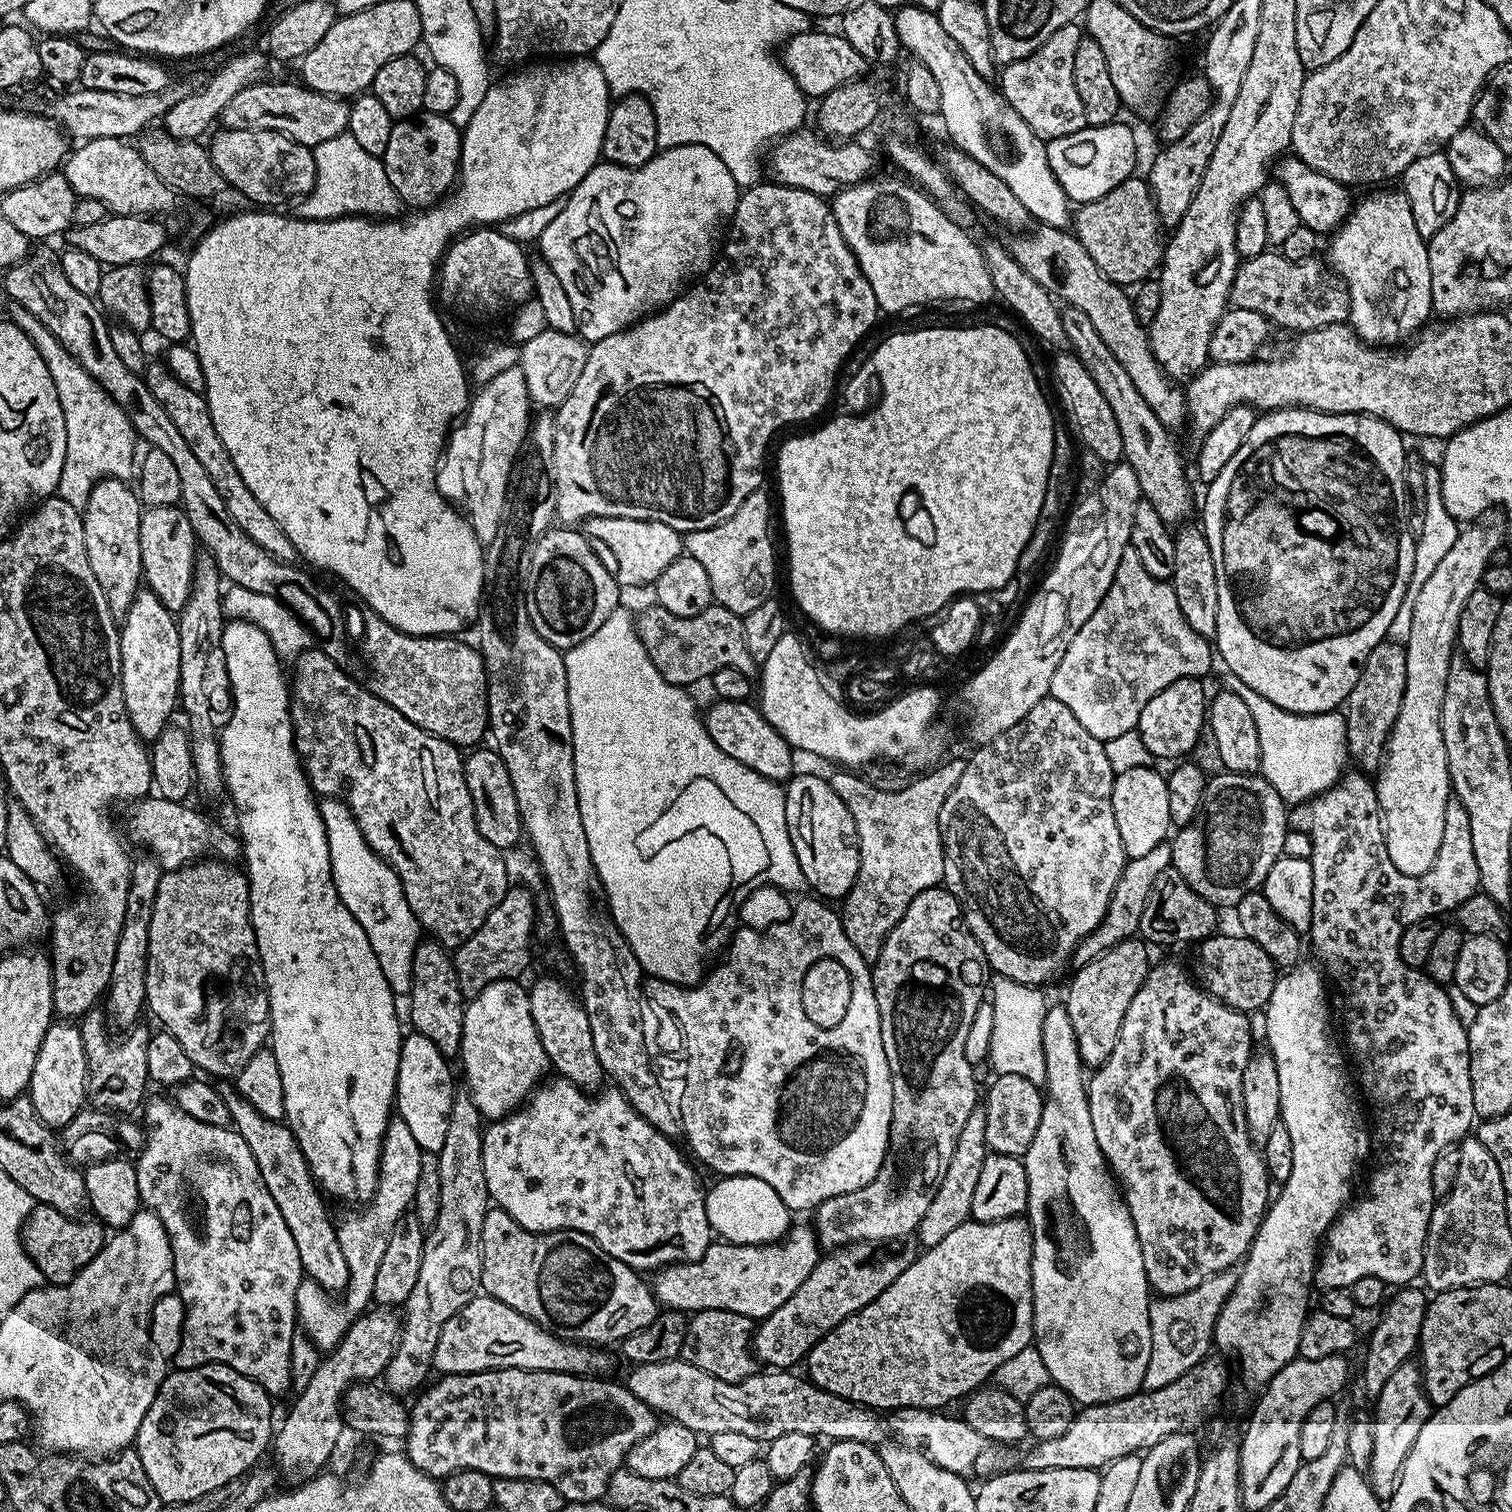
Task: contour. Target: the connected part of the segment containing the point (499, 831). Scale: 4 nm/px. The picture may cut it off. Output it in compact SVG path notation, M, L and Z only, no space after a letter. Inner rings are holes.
M477 747L464 756L464 777L474 802L474 818L478 822L478 834L490 842L490 846L509 850L522 840L522 813L518 810L518 798L514 794L514 782L502 762L502 758L491 747Z

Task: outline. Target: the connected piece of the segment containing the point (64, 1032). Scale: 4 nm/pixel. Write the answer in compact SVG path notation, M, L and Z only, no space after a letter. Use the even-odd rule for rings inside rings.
M54 1022L46 1030L26 1094L32 1100L38 1118L53 1130L65 1128L85 1107L88 1094L86 1050L82 1050L82 1034L75 1023Z

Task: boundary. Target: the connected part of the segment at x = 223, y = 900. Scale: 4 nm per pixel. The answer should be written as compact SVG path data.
M205 858L173 872L165 871L158 882L158 898L154 898L154 918L150 918L144 995L147 1011L164 1023L163 1031L182 1042L190 1062L199 1071L209 1072L204 1073L209 1077L235 1078L270 1036L268 989L264 987L264 967L250 914L248 878L237 868Z

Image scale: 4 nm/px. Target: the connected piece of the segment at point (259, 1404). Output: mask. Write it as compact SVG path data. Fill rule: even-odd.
M203 1364L197 1368L176 1368L169 1371L164 1377L154 1402L150 1402L150 1410L146 1410L146 1418L142 1418L142 1426L138 1426L138 1434L134 1441L134 1451L138 1454L138 1458L142 1458L142 1466L146 1470L146 1478L150 1478L150 1486L154 1486L160 1501L165 1504L190 1502L194 1498L202 1498L202 1494L210 1494L210 1490L218 1490L218 1486L226 1486L232 1480L240 1480L245 1474L252 1472L258 1464L256 1459L267 1448L269 1451L270 1441L274 1436L272 1404L274 1404L273 1397L265 1392L262 1385L256 1384L242 1374L238 1374L238 1370L230 1370L225 1364Z

